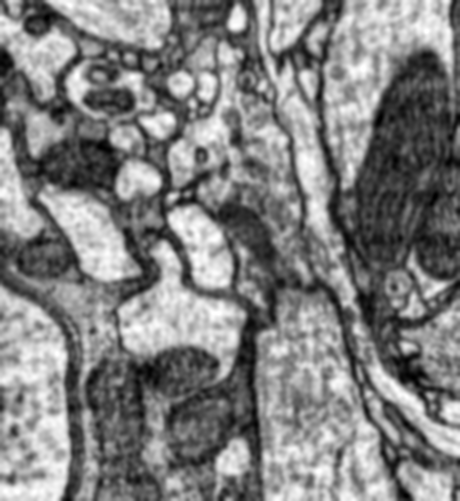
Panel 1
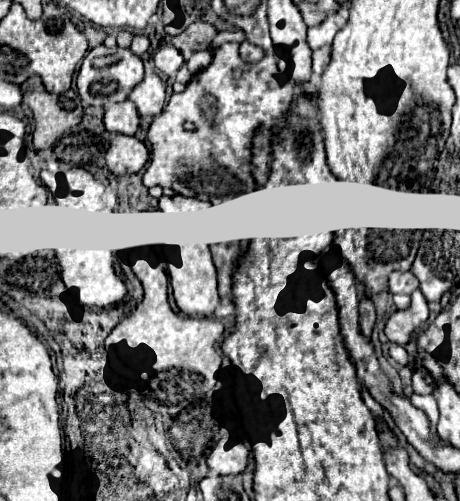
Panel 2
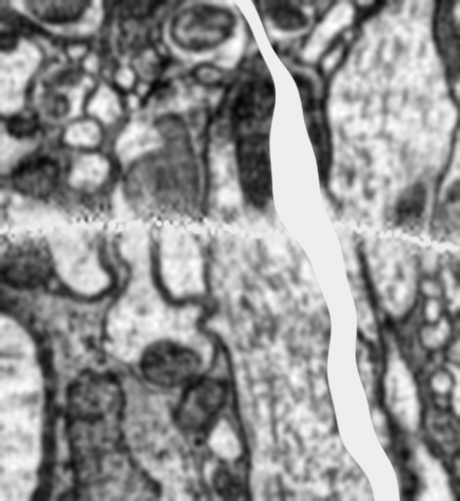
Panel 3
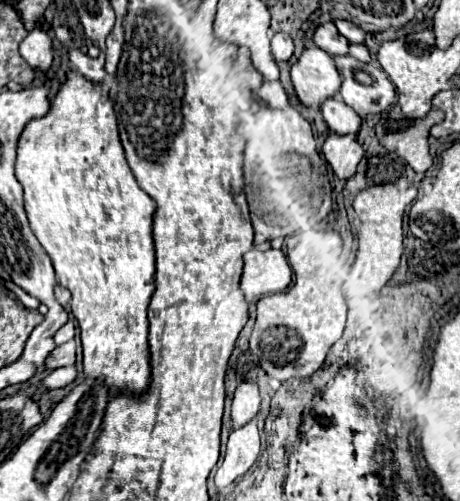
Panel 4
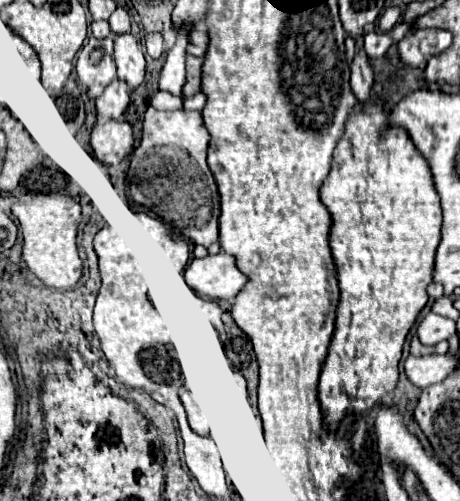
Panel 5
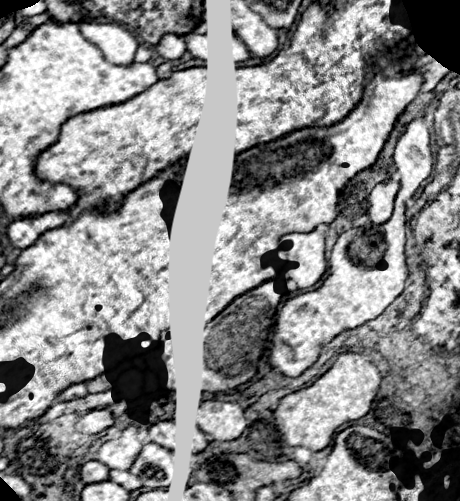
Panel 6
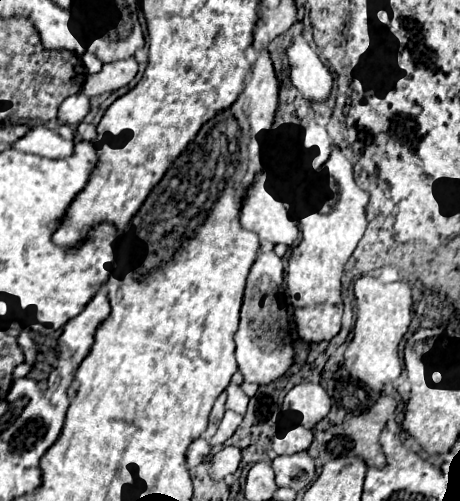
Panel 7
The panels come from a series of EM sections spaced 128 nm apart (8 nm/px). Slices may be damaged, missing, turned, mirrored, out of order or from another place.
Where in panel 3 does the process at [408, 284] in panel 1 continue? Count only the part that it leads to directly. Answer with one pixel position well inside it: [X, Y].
[429, 287]

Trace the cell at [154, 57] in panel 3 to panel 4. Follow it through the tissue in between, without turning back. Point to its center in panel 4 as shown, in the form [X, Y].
[241, 71]

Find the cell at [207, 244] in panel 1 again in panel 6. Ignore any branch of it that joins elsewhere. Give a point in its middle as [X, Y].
[306, 263]

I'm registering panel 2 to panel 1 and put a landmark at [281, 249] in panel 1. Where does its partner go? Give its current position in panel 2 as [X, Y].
[275, 263]

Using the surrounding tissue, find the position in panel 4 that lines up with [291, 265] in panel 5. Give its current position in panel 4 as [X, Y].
[186, 275]

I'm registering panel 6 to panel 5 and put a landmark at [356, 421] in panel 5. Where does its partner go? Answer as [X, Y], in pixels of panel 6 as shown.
[332, 60]

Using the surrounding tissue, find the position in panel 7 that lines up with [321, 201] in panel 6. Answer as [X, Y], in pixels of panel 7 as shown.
[256, 171]

